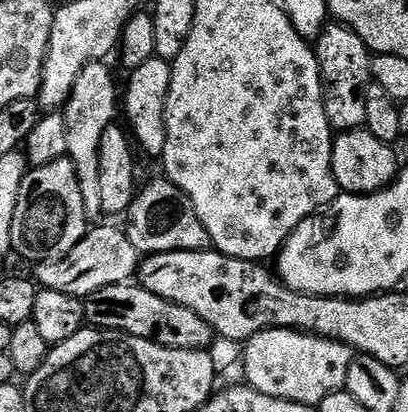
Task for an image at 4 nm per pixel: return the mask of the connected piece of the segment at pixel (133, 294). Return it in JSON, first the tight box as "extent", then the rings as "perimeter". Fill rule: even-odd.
{"extent":[83,281,217,351],"perimeter":[[[135,281],[97,289],[97,293],[83,300],[83,308],[87,323],[92,327],[99,327],[102,331],[124,331],[126,335],[148,339],[173,349],[205,351],[217,339],[217,332],[208,323],[201,321],[201,317],[197,317],[193,309],[185,309],[185,305],[165,301],[165,297],[149,293],[149,289],[140,287]]]}

